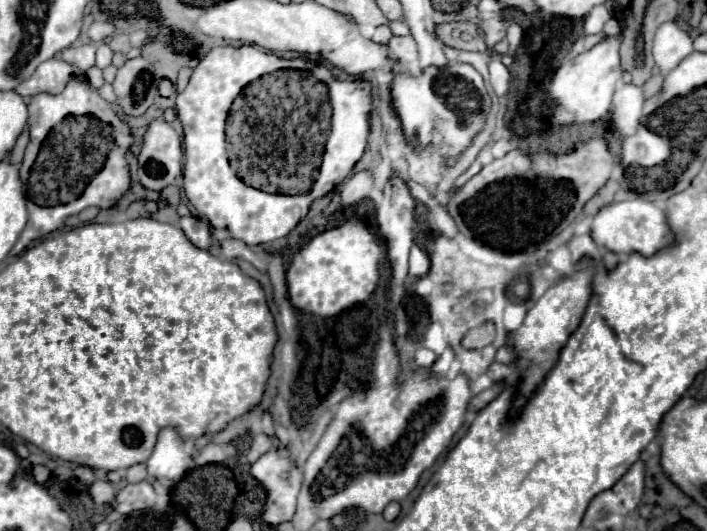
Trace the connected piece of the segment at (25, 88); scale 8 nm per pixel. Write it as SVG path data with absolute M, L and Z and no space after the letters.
M48 59L40 63L34 71L34 75L28 81L22 81L14 91L22 97L32 97L36 93L48 91L48 93L60 93L68 79L72 75L80 73L74 65L62 61L62 59Z

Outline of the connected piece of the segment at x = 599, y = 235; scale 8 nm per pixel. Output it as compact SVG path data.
M638 199L602 207L592 221L592 237L598 247L604 247L612 253L630 255L634 251L644 257L652 257L656 251L676 245L676 239L668 225L664 209L654 205L652 201L638 201Z

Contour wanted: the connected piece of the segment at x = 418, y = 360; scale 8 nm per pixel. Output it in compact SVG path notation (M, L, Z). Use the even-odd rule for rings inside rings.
M416 349L414 351L414 363L418 367L430 367L432 363L436 363L436 359L438 359L438 355L430 349Z

